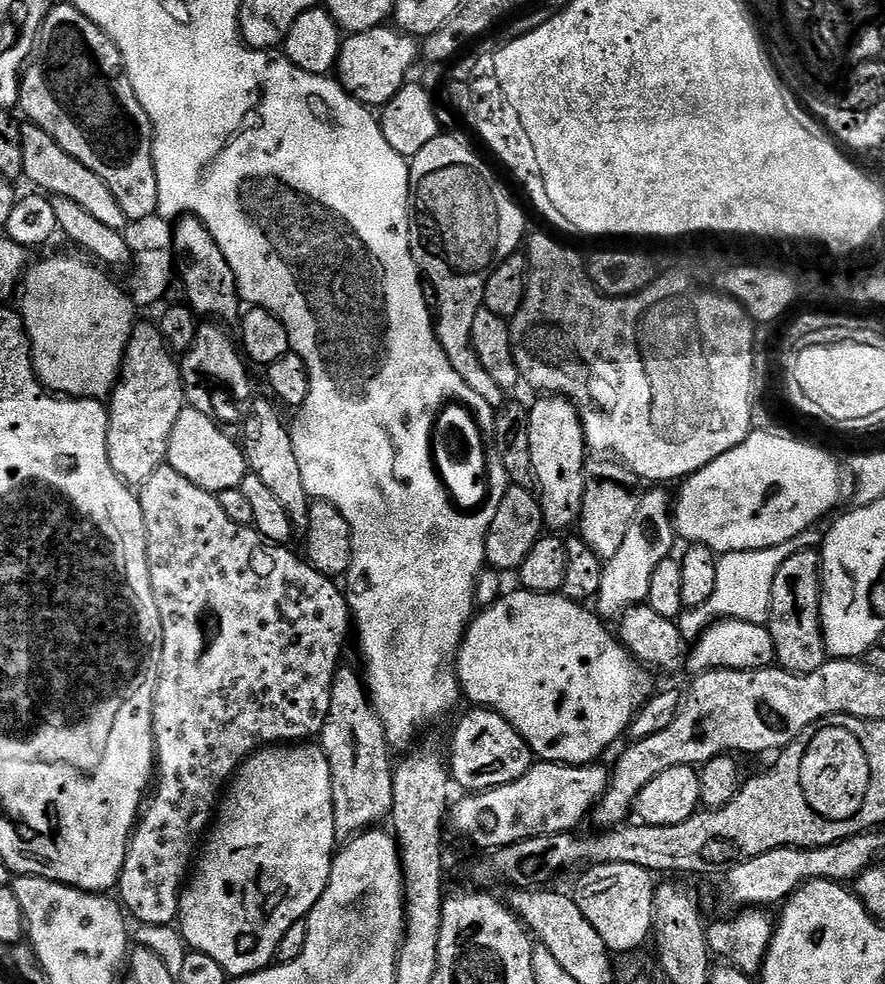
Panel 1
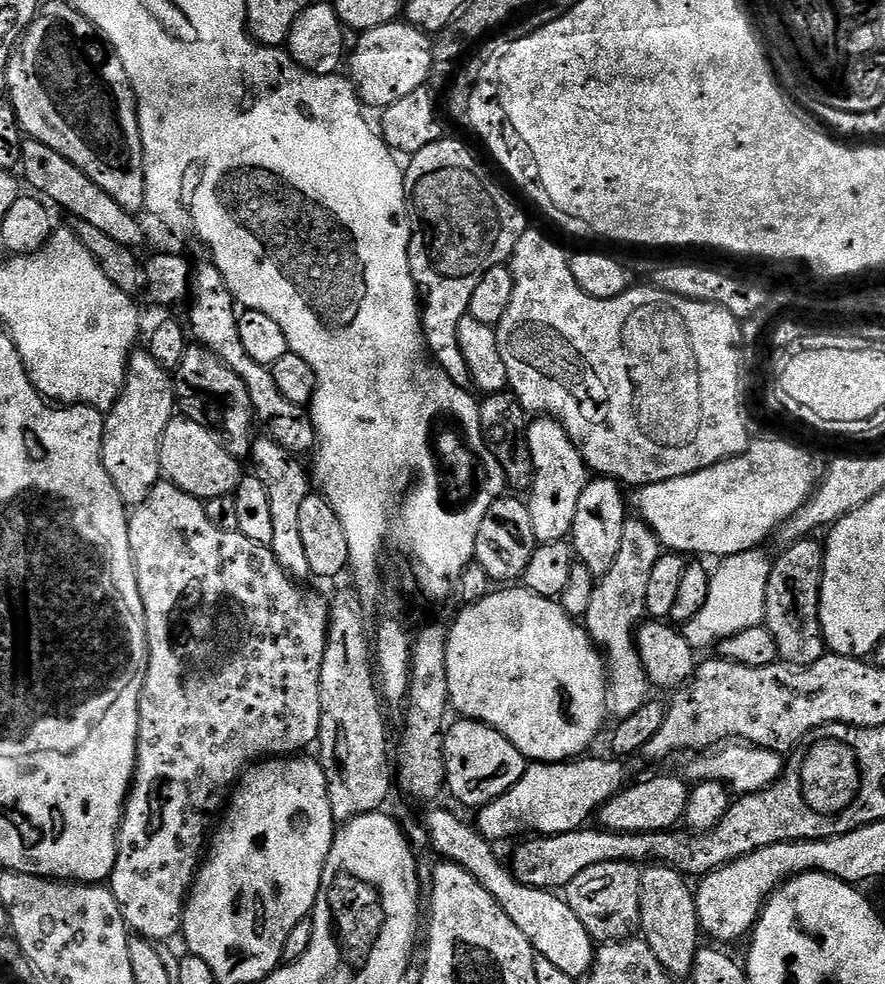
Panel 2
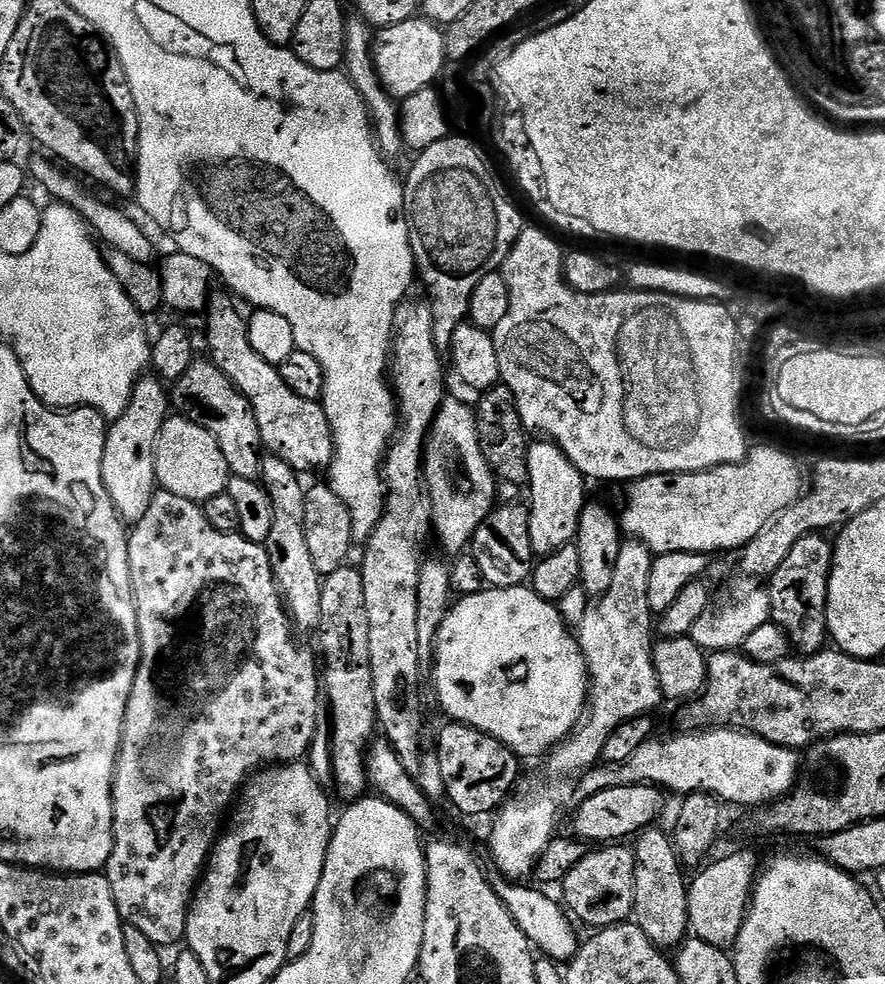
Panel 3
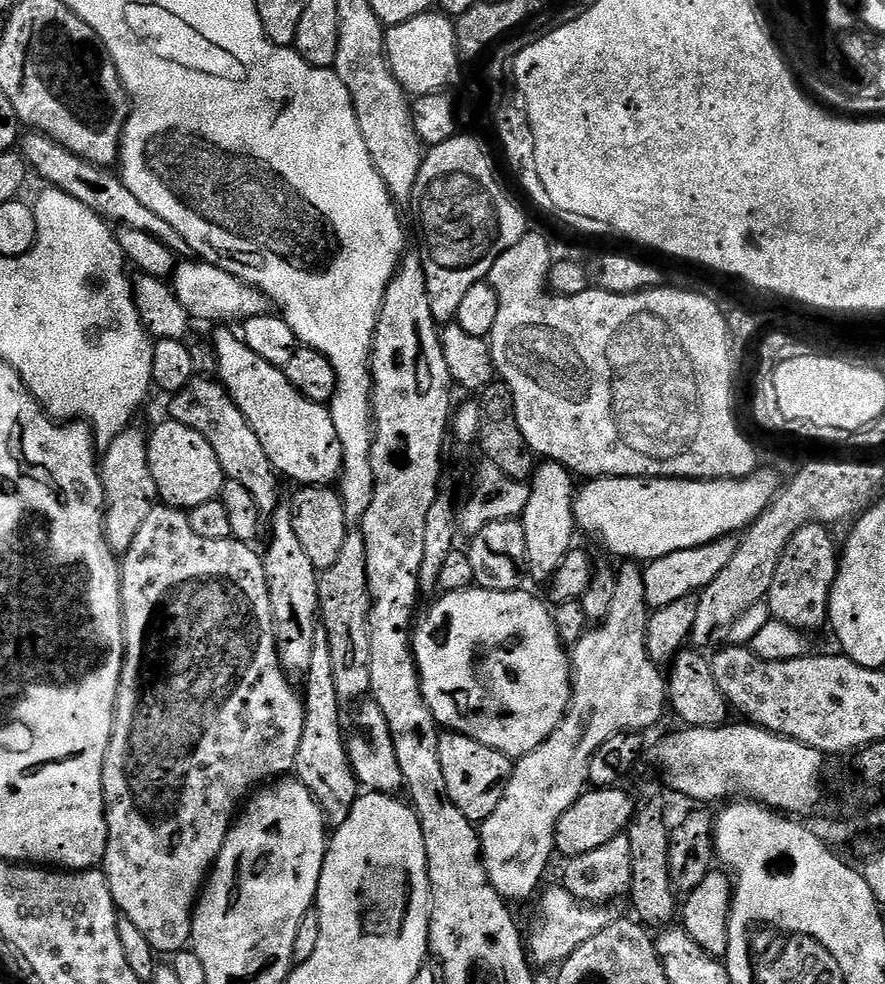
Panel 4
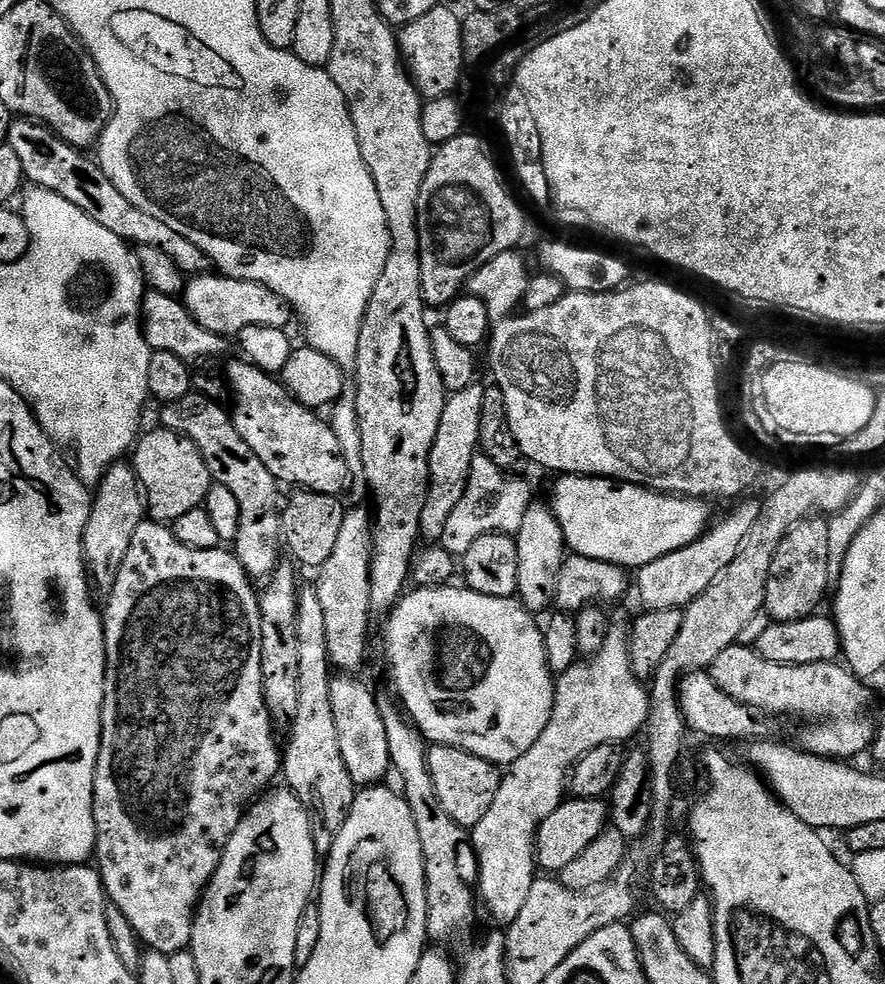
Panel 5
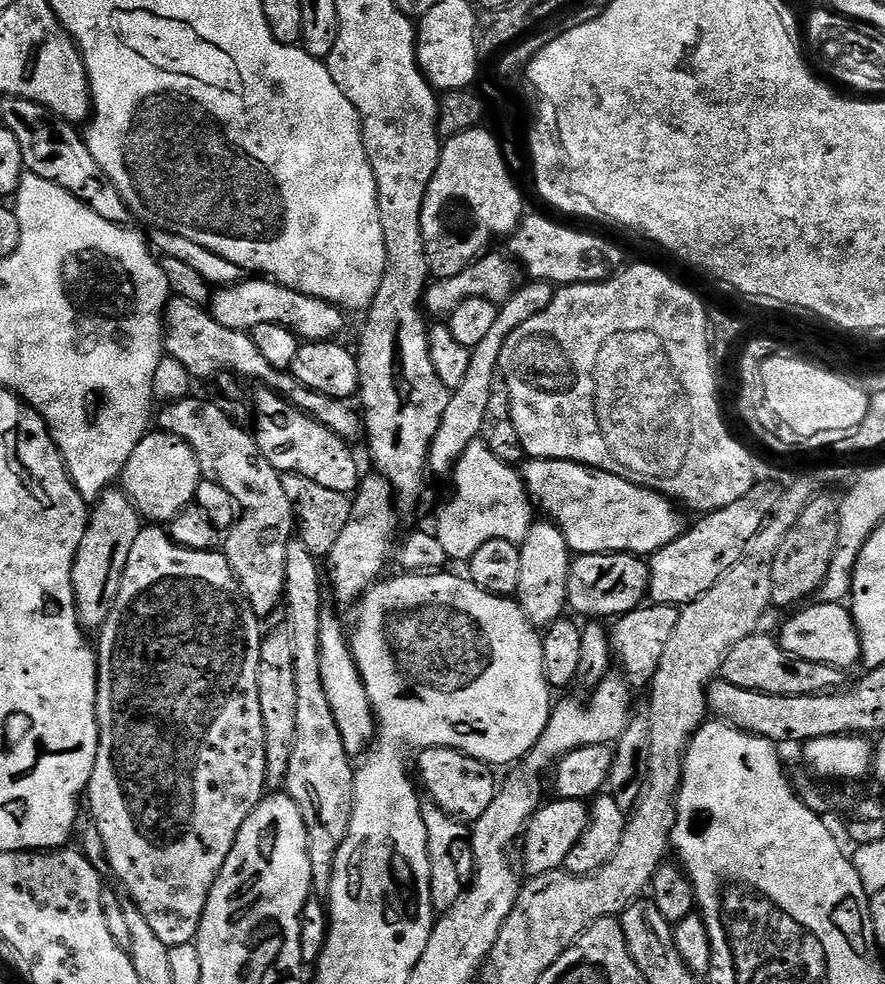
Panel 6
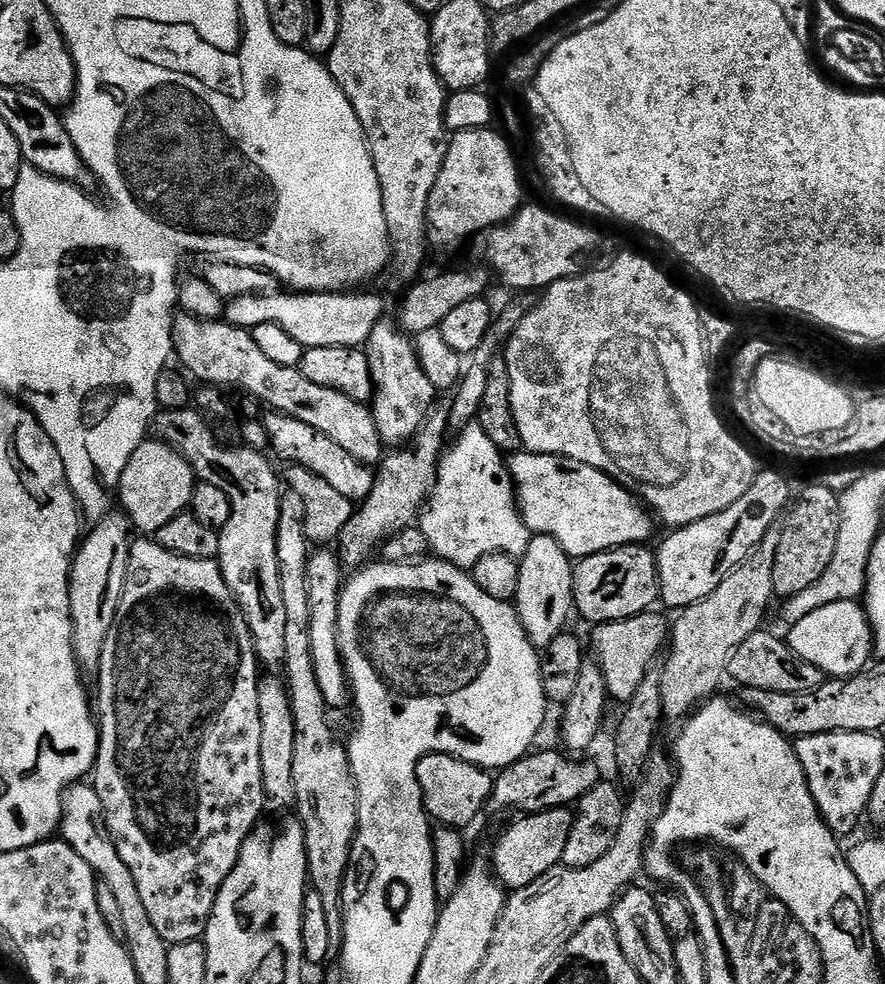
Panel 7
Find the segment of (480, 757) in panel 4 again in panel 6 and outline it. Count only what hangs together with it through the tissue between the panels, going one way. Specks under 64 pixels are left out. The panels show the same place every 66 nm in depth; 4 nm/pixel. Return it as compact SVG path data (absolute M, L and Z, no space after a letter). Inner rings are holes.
M425 748L419 753L420 776L428 783L427 795L436 805L461 822L475 822L486 814L498 791L498 776L483 760L476 760L453 748Z

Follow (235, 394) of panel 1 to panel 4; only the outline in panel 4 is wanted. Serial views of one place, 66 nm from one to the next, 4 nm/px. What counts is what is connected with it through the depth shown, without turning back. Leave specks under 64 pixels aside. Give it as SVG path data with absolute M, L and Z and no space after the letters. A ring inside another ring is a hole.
M193 378L181 392L171 397L172 405L169 406L167 415L198 430L198 434L202 434L206 442L214 446L214 454L218 454L218 462L225 477L250 490L250 498L254 498L256 508L261 514L272 514L281 501L280 492L276 489L278 473L266 458L266 450L262 450L258 434L250 430L242 410L238 410L238 406L229 398L224 385L212 380Z

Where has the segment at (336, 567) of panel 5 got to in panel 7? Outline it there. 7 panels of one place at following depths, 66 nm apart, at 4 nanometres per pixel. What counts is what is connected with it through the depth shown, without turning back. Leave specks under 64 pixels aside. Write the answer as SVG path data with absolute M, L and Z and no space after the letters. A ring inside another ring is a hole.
M447 403L433 404L414 439L399 450L389 451L381 459L374 472L376 481L370 494L365 500L359 501L352 517L340 531L338 556L347 567L349 564L349 569L359 569L365 562L371 561L375 548L377 551L395 532L417 523L432 486L436 483L436 469L440 467L440 458L446 448L444 435L450 432L448 419L451 413L452 409Z

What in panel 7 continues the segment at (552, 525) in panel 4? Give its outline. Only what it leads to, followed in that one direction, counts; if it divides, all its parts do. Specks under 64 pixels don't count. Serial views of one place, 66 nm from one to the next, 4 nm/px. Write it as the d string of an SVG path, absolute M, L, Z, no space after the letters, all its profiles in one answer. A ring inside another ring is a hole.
M533 535L532 541L526 546L526 554L519 557L518 563L520 573L518 574L518 590L514 607L520 615L520 622L533 647L537 650L546 650L550 646L550 642L554 642L554 638L558 638L560 633L569 627L568 615L573 615L574 612L572 598L574 560L573 557L566 554L566 550L562 550L562 546L558 546L558 542L554 542L554 538Z

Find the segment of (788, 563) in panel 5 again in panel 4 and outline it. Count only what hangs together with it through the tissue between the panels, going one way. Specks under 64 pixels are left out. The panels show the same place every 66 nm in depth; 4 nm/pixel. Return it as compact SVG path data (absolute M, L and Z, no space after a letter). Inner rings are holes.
M823 524L802 526L802 530L786 542L786 550L782 550L782 558L776 564L774 582L770 582L766 597L771 619L805 634L818 631L823 624L825 627L829 623L828 599L836 581L837 567L838 544L831 531Z

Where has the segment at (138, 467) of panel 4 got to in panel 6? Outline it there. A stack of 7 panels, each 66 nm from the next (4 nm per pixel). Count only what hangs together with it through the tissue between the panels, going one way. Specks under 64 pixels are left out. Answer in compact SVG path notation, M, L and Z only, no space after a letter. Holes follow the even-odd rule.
M109 490L95 501L72 571L76 609L80 611L81 625L88 630L103 628L110 618L126 570L126 558L130 558L130 546L134 546L134 538L138 538L142 527L140 511L131 497L124 490L116 491Z

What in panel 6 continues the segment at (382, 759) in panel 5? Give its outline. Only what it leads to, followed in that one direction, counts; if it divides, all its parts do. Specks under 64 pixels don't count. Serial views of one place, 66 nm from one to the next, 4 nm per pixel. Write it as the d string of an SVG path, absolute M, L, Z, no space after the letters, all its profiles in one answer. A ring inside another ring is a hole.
M328 610L321 611L320 614L320 665L322 684L326 686L326 698L330 701L330 708L334 710L334 720L338 722L338 734L342 734L342 742L349 757L356 758L359 752L367 753L378 736L376 714L372 711L366 686L352 658L352 648L346 635L346 628L344 632L339 618Z

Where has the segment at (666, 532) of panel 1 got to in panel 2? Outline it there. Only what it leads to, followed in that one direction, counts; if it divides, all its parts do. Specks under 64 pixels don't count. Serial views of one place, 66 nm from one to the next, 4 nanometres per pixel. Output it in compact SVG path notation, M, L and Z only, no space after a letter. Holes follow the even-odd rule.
M629 518L622 530L622 546L618 546L618 558L614 558L614 566L604 576L599 577L594 594L590 598L590 610L582 618L582 623L588 630L588 637L600 649L606 661L606 708L616 715L617 721L624 720L638 706L642 706L650 698L648 675L640 661L636 649L636 629L640 627L646 616L646 589L650 586L650 570L654 570L654 562L662 555L662 545L659 537L652 532L651 526L640 518Z

